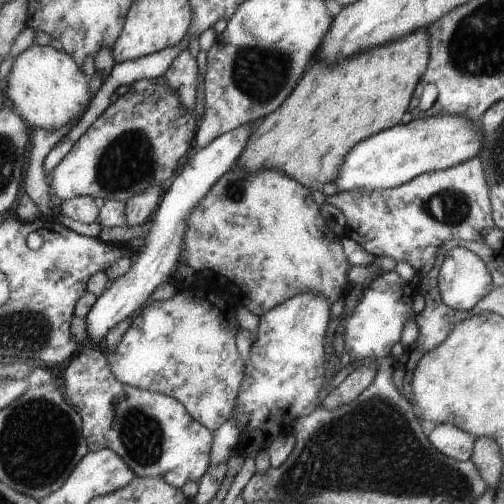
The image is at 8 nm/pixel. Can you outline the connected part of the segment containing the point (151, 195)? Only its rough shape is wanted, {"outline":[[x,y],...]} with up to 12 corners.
{"outline":[[157,185],[126,202],[126,225],[155,216],[166,188]]}

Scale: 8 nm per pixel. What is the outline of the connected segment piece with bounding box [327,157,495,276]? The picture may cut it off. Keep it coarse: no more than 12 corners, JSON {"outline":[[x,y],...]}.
{"outline":[[480,157],[330,194],[377,261],[431,272],[495,227]]}

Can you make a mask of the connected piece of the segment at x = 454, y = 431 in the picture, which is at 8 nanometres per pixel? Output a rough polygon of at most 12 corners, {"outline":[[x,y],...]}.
{"outline":[[450,423],[436,425],[428,438],[457,461],[471,458],[476,440]]}

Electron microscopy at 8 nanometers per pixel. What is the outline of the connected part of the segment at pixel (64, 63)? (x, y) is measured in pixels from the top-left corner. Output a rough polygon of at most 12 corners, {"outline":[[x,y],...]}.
{"outline":[[68,53],[14,57],[6,98],[33,128],[78,122],[90,94]]}

